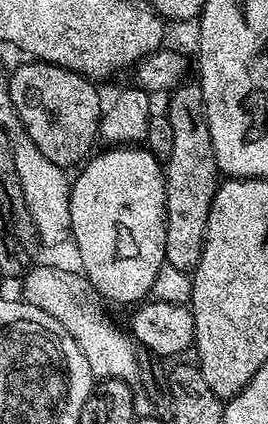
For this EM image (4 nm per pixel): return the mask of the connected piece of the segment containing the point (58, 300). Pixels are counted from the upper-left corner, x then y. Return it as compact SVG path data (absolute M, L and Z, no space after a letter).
M35 265L26 272L21 280L21 298L28 305L36 305L36 309L44 309L48 317L56 317L64 329L80 345L80 353L84 353L84 361L90 363L90 372L99 380L126 379L126 339L106 323L98 323L94 311L86 307L86 295L82 292L84 279L77 270L65 271L62 267L41 267Z

